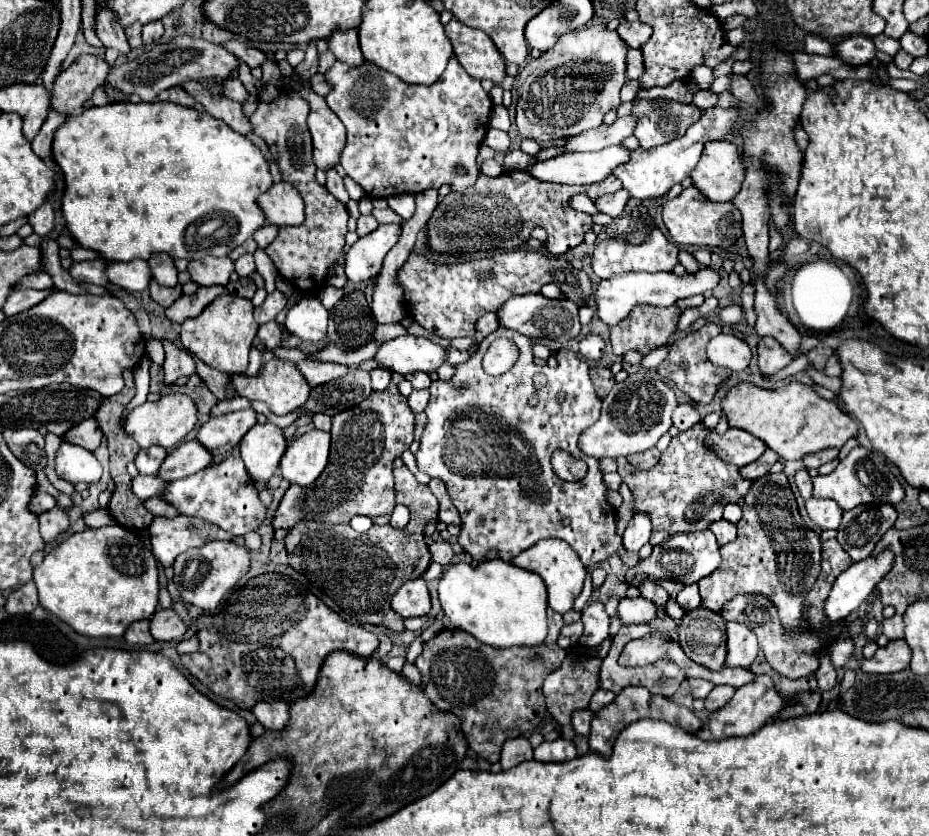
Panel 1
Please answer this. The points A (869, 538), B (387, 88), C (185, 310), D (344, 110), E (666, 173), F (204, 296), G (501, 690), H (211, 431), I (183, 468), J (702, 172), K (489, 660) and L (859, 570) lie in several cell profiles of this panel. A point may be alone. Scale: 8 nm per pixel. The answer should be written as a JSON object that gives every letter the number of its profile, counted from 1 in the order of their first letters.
{"A":1,"B":2,"C":3,"D":2,"E":4,"F":3,"G":5,"H":6,"I":7,"J":8,"K":5,"L":9}

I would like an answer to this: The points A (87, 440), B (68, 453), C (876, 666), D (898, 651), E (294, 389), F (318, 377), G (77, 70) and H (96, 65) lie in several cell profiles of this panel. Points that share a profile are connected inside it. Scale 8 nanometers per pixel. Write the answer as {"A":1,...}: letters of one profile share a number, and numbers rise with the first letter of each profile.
{"A":1,"B":2,"C":3,"D":3,"E":4,"F":5,"G":6,"H":6}

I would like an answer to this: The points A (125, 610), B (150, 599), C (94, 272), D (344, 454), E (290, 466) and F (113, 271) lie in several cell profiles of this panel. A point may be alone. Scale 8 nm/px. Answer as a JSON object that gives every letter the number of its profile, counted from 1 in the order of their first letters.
{"A":1,"B":1,"C":2,"D":3,"E":4,"F":5}

